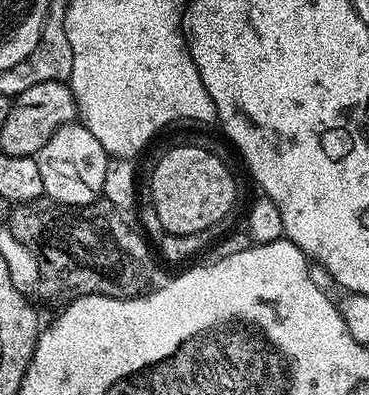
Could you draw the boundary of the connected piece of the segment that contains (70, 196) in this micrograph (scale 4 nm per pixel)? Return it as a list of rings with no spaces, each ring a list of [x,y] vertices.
[[[79,121],[54,132],[34,157],[42,172],[45,195],[61,206],[91,206],[103,195],[110,156],[102,144],[98,144],[94,132],[87,130]]]

